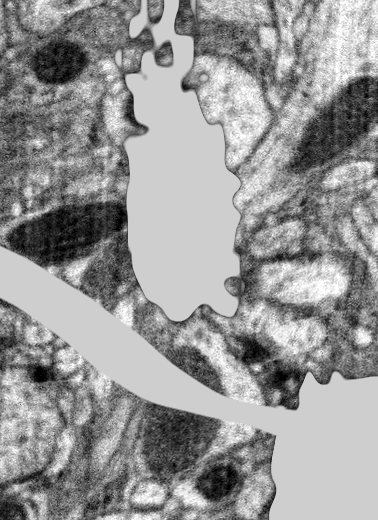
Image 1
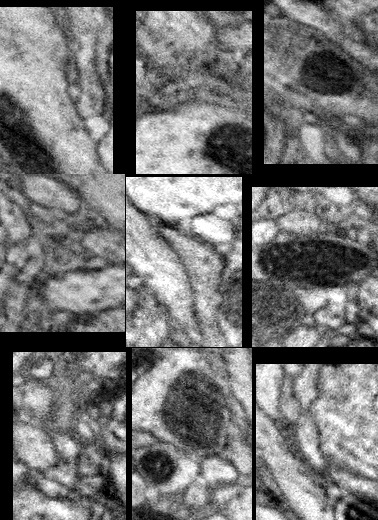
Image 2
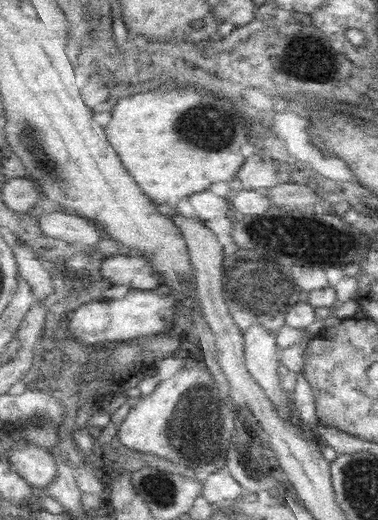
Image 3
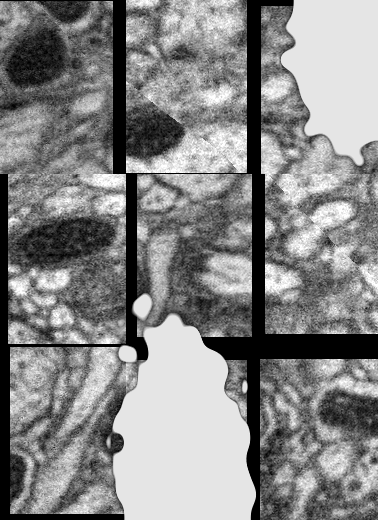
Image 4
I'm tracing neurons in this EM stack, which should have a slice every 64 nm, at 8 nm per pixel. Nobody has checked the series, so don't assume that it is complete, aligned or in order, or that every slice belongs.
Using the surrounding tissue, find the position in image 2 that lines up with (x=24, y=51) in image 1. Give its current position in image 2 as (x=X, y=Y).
(x=363, y=64)

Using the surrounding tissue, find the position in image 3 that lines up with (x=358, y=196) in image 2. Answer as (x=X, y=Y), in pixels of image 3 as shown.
(x=356, y=170)

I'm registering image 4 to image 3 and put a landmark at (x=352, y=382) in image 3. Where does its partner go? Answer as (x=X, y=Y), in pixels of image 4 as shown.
(x=14, y=379)

